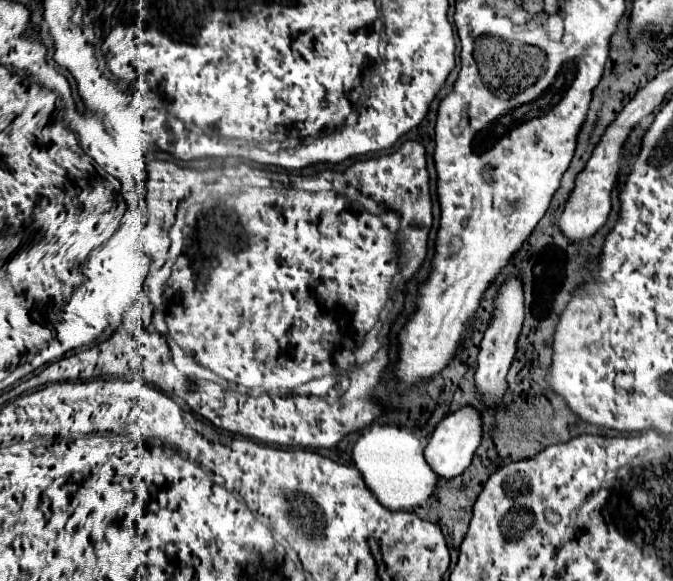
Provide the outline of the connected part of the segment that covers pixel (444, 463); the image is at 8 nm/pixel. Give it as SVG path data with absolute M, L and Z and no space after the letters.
M463 406L457 412L445 416L435 426L435 430L431 434L431 440L425 448L425 460L431 466L431 470L435 470L435 474L439 474L439 478L451 480L451 478L459 476L471 464L471 458L473 458L479 444L481 444L481 416L479 416L479 410L475 410L471 406Z

